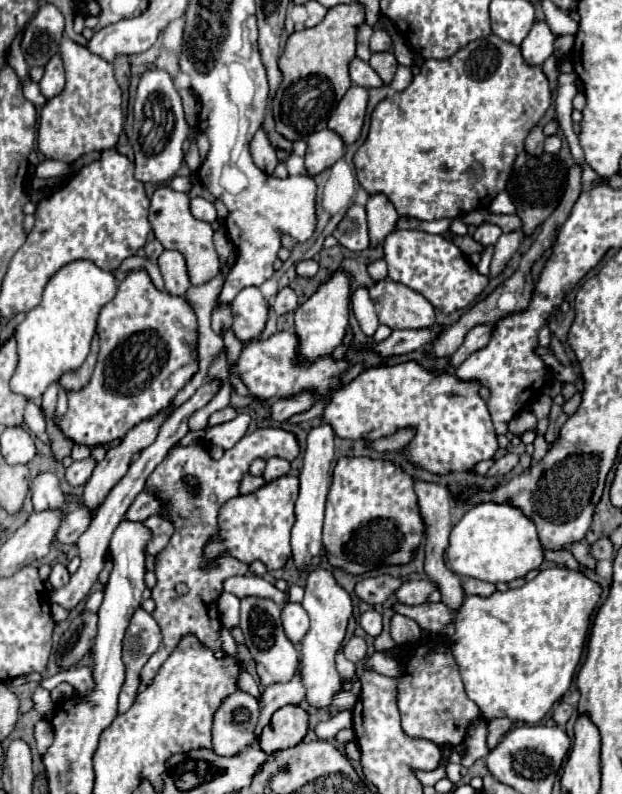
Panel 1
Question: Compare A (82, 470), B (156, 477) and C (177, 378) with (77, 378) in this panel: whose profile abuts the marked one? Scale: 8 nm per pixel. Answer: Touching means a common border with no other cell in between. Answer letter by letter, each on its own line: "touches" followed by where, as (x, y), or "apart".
A: apart
B: apart
C: touches (93, 368)

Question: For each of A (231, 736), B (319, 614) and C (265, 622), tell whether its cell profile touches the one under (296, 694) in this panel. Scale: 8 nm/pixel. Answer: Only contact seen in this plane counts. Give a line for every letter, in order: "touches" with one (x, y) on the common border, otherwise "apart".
A: touches (257, 719)
B: touches (302, 685)
C: touches (283, 682)

